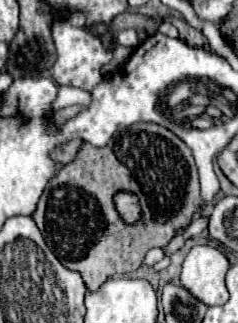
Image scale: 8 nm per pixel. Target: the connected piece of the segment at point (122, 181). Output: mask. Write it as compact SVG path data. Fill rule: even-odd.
M137 123L129 129L129 135L115 137L115 141L103 149L83 143L75 161L65 165L49 181L33 219L57 259L67 269L77 271L83 277L87 291L97 291L109 277L139 269L145 253L153 247L165 247L181 229L189 227L199 207L203 207L203 201L199 191L199 173L191 149L175 133L161 125ZM119 191L137 193L137 199L141 201L141 221L135 225L125 225L115 205L111 205L113 195Z

